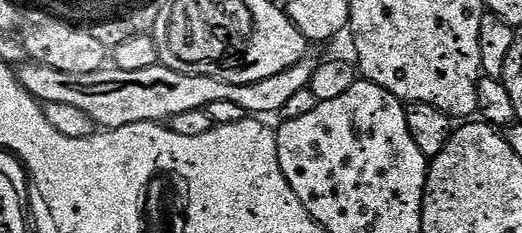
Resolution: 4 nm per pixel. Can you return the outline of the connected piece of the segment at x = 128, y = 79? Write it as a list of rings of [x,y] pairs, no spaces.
[[[304,59],[289,67],[289,71],[273,75],[273,79],[248,85],[234,85],[201,75],[181,75],[161,64],[145,67],[145,71],[121,71],[114,67],[104,67],[93,75],[65,75],[65,71],[53,71],[53,67],[27,63],[18,70],[17,76],[25,91],[33,95],[36,101],[43,105],[65,103],[77,107],[78,110],[85,111],[85,115],[89,115],[96,126],[109,130],[125,127],[129,123],[167,123],[173,115],[206,109],[207,105],[219,100],[237,103],[248,111],[254,111],[266,103],[267,89],[283,89],[282,91],[296,93],[308,88],[315,66],[314,60]]]

